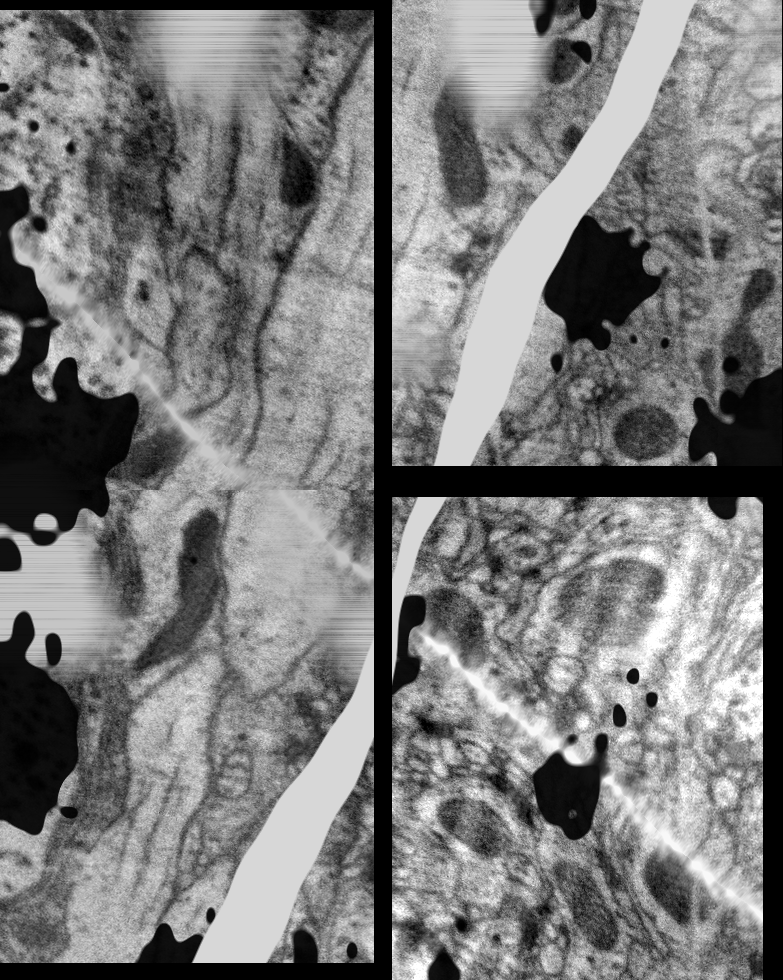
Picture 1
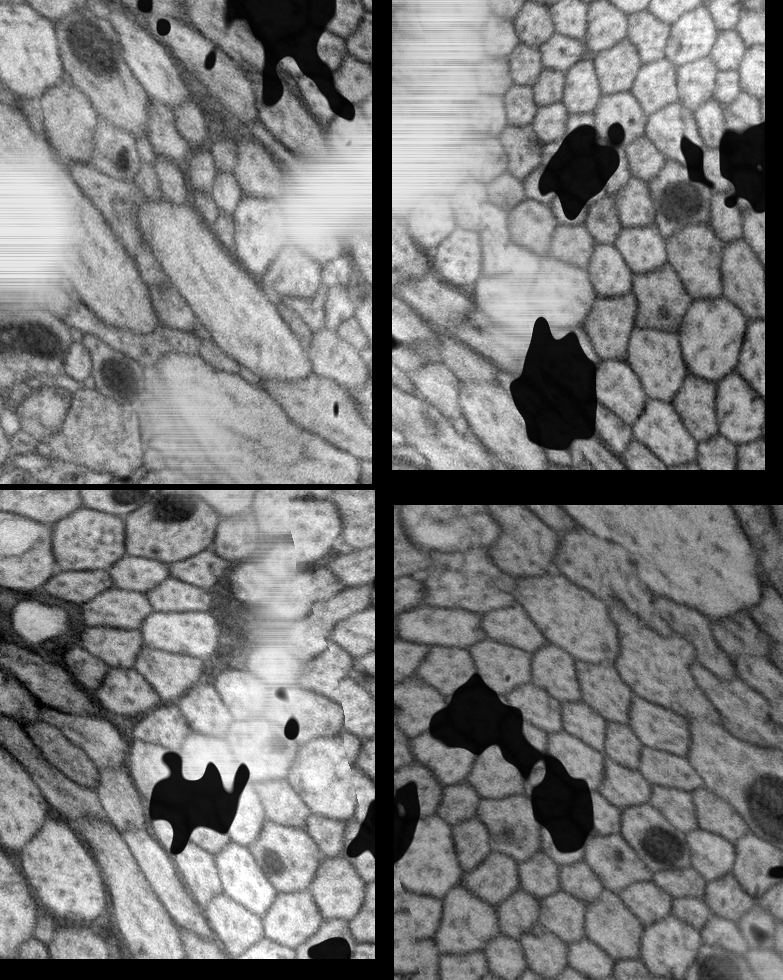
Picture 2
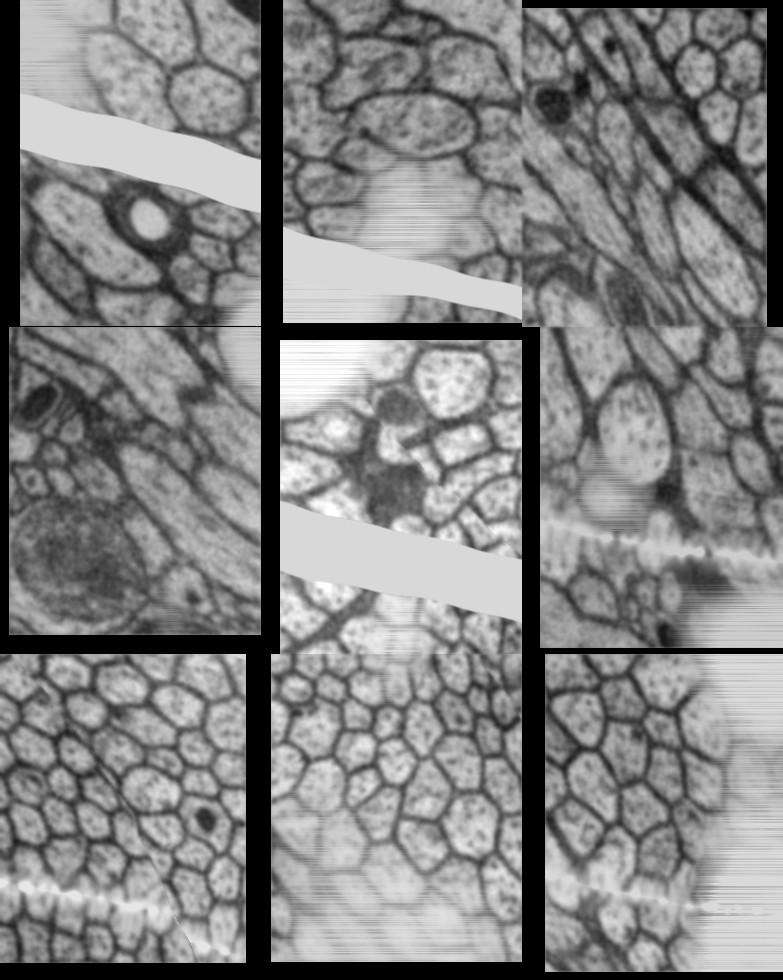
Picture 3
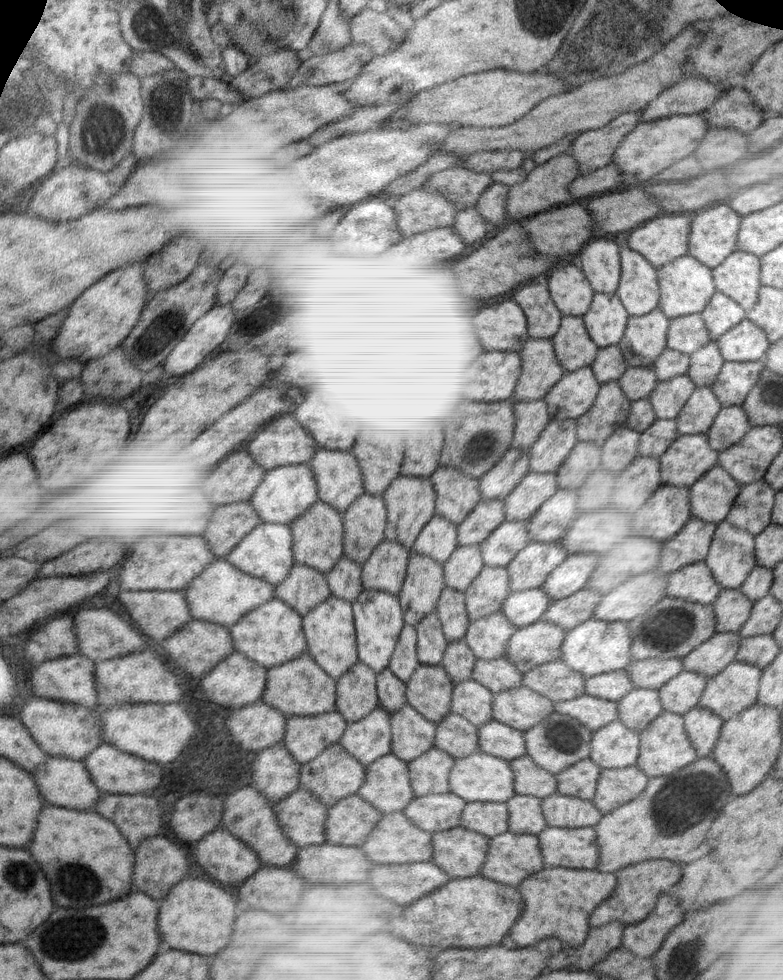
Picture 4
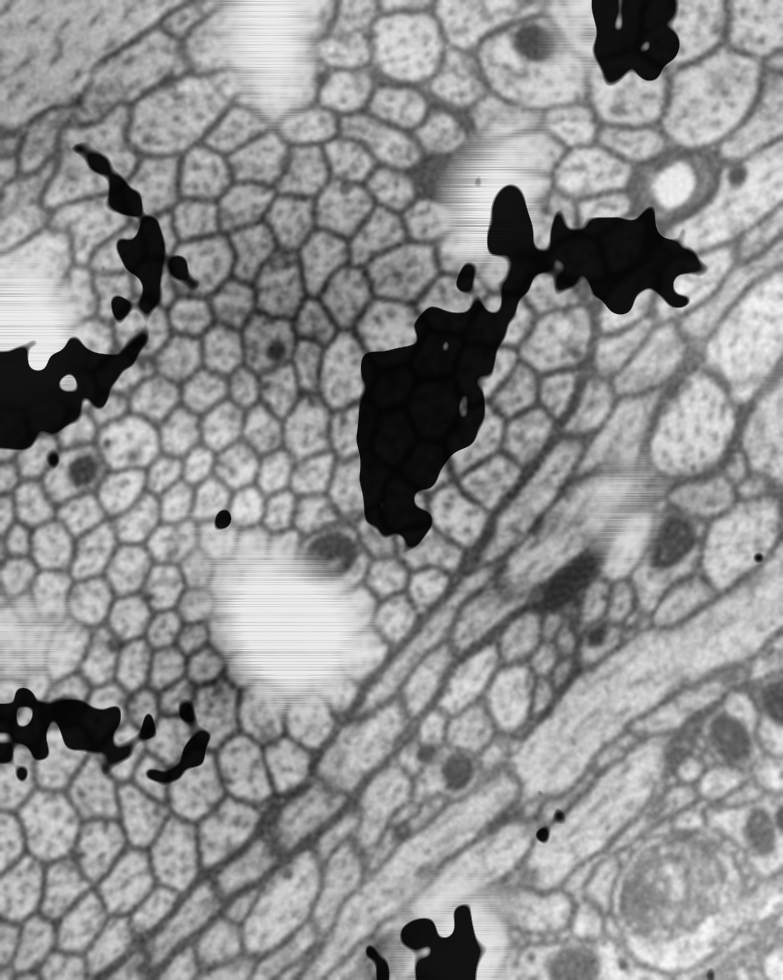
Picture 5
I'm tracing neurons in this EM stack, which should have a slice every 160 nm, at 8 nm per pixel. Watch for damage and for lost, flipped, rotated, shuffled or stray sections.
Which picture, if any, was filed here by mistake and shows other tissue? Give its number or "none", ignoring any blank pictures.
1

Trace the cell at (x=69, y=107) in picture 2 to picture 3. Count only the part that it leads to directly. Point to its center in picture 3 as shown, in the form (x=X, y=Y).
(x=593, y=596)

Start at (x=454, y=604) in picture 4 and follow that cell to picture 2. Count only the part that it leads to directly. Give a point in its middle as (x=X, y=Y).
(x=518, y=913)

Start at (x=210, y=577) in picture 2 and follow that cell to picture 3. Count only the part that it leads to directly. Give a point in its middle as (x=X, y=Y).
(x=338, y=430)

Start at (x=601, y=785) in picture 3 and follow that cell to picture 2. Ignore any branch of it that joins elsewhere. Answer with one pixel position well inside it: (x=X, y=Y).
(x=239, y=877)

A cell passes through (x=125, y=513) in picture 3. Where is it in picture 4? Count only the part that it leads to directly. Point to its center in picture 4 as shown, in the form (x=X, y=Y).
(x=332, y=33)

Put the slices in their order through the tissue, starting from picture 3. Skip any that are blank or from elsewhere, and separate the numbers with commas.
3, 5, 4, 2

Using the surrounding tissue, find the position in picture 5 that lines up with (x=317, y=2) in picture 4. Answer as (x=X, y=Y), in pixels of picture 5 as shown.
(x=626, y=928)

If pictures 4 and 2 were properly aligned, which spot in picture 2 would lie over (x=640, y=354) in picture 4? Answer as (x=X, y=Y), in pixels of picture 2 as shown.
(x=545, y=212)

